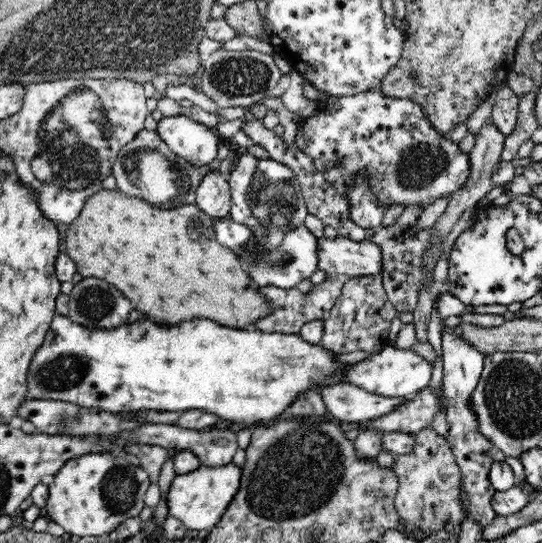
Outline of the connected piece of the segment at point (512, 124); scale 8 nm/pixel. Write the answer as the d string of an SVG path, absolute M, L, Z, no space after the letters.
M507 84L499 85L496 88L491 122L506 137L515 130L519 114L518 106L518 95Z

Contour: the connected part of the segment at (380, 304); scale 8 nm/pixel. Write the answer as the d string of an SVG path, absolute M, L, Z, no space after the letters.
M381 274L350 277L340 290L340 295L324 319L324 336L320 345L335 354L348 354L364 350L369 354L380 352L389 346L388 331L392 320L399 314L388 300Z

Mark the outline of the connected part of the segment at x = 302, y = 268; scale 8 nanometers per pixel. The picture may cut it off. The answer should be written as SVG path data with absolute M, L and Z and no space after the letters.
M302 223L293 228L289 233L286 233L286 236L277 247L269 251L264 249L253 257L248 255L247 258L248 273L253 279L254 284L290 290L296 288L296 284L301 280L310 278L319 269L318 238Z

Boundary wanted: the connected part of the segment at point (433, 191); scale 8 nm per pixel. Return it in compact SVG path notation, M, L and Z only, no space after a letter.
M381 87L347 97L325 96L315 116L304 119L302 132L296 134L293 144L312 159L318 172L342 198L348 201L346 194L354 186L356 176L363 176L369 189L386 209L400 204L427 207L438 198L451 199L470 176L469 154L462 152L458 143L454 143L449 136L435 130L417 102L392 98L385 95Z

